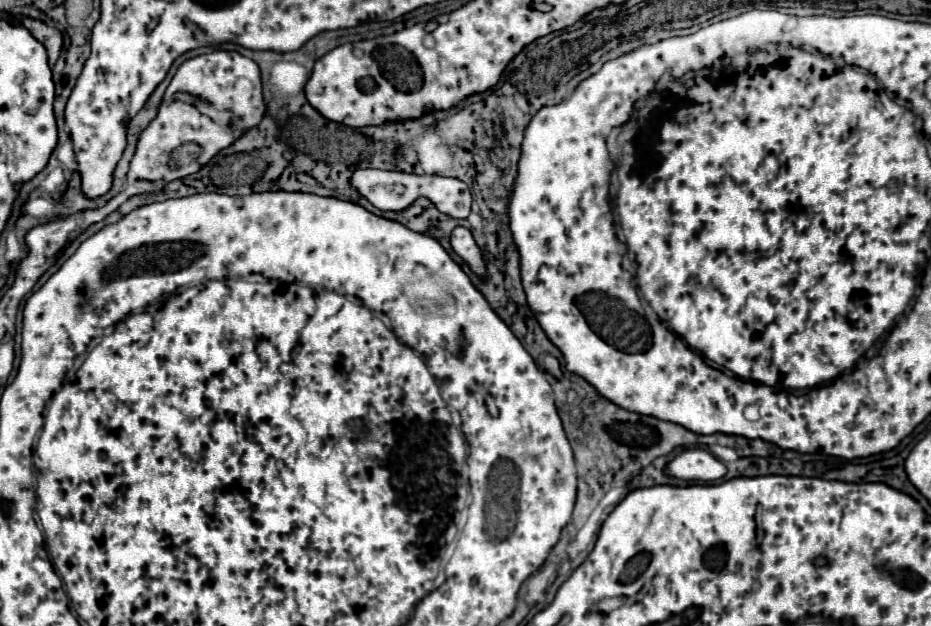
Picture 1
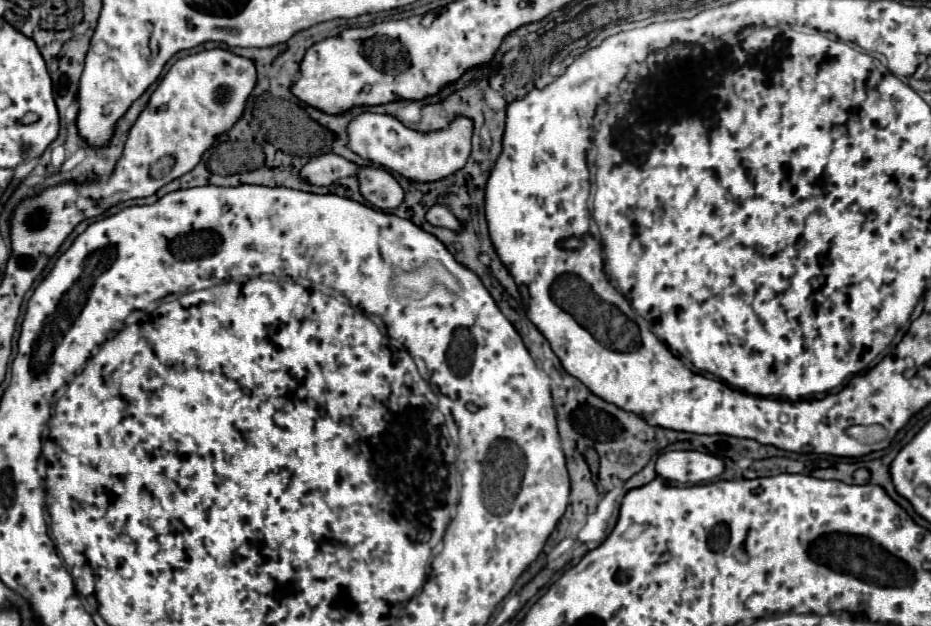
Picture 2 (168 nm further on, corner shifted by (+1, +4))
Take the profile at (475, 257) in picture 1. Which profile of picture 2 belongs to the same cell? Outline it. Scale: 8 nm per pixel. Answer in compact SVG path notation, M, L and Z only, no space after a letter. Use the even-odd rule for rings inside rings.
M435 205L431 207L431 211L427 211L427 221L431 225L441 225L445 229L451 229L451 231L461 231L461 223L459 219L451 213L451 209L447 209L445 205Z

